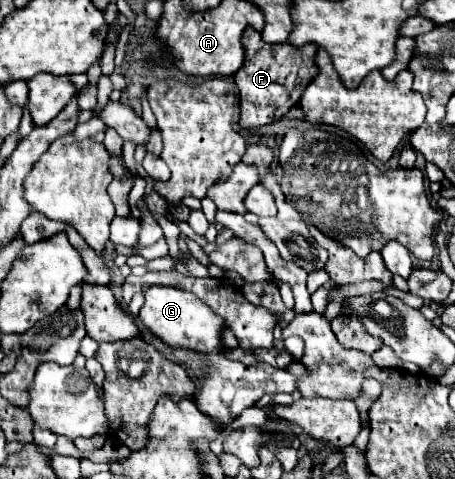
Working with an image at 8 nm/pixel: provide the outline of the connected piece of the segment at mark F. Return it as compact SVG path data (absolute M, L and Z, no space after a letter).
M246 28L242 36L242 46L246 52L246 60L242 68L236 72L234 82L240 92L240 128L250 130L264 124L272 124L280 120L292 106L298 104L304 88L314 80L318 68L314 64L316 46L290 46L290 44L266 44L254 28Z

